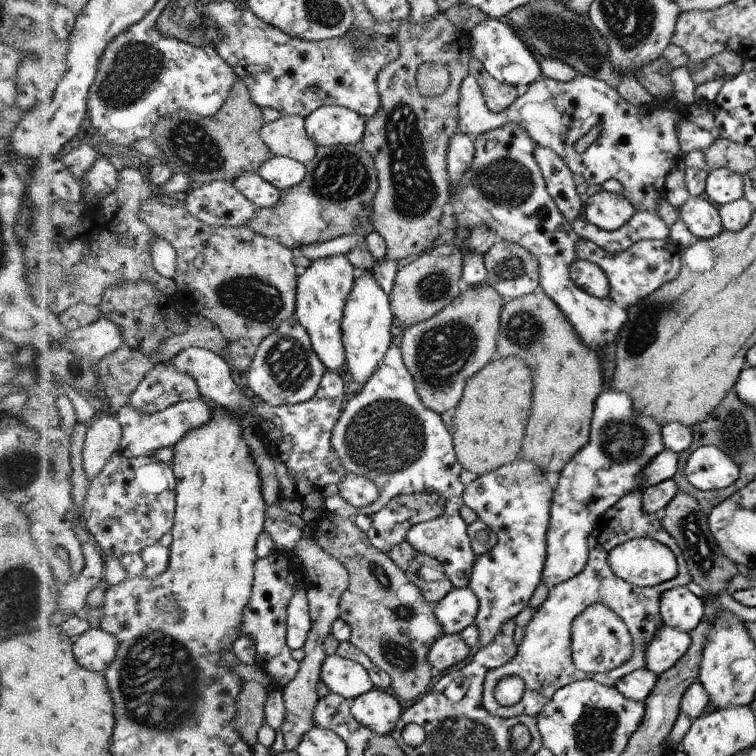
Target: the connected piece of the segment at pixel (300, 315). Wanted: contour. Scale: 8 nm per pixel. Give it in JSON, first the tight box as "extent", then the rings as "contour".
{"extent":[294,255,357,371],"contour":[[[346,255],[314,259],[307,269],[299,270],[294,316],[306,330],[314,353],[327,371],[344,369],[346,358],[340,324],[357,273]]]}

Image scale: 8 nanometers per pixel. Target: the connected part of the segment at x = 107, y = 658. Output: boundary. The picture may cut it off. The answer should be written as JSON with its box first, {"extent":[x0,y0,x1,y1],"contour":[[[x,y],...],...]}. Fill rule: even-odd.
{"extent":[75,626,119,673],"contour":[[[102,626],[92,628],[75,642],[76,658],[90,670],[100,670],[106,673],[115,663],[119,655],[118,638],[105,632]]]}

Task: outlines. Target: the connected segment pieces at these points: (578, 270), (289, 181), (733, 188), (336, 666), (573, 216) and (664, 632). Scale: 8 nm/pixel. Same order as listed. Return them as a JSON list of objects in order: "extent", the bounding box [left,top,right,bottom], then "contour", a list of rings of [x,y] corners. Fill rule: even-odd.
[{"extent":[571,258,611,299],"contour":[[[578,258],[571,268],[571,276],[575,284],[591,296],[604,299],[611,294],[610,280],[599,265]]]},{"extent":[259,155,307,192],"contour":[[[283,155],[272,156],[259,173],[265,180],[288,192],[293,187],[300,185],[307,175],[306,166],[291,157]]]},{"extent":[704,169,744,206],"contour":[[[715,169],[707,174],[704,195],[716,206],[734,203],[744,197],[743,178],[730,169]]]},{"extent":[320,654,373,702],"contour":[[[336,654],[325,658],[320,678],[330,692],[337,693],[350,702],[373,688],[368,672],[358,662]]]},{"extent":[534,146,584,224],"contour":[[[537,146],[534,156],[543,174],[547,192],[551,194],[563,218],[571,224],[580,217],[584,208],[576,192],[571,169],[558,154],[548,148]]]},{"extent":[645,624,691,676],"contour":[[[663,624],[645,653],[646,668],[657,676],[663,674],[686,654],[691,643],[690,634]]]}]

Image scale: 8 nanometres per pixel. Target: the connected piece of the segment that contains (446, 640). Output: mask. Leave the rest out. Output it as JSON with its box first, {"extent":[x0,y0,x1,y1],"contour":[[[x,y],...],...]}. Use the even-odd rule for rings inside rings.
{"extent":[429,633,470,672],"contour":[[[444,633],[431,648],[429,661],[434,672],[444,672],[458,662],[466,660],[470,652],[470,646],[462,640],[460,633],[453,633],[452,635]]]}

